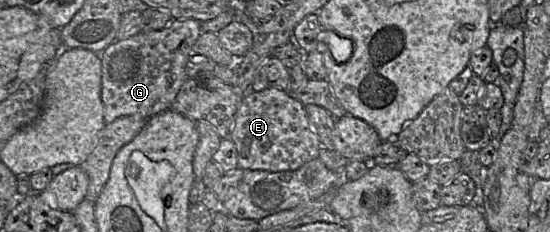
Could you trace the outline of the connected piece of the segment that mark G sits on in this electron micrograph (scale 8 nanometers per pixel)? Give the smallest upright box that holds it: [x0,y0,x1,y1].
[101,19,202,122]

